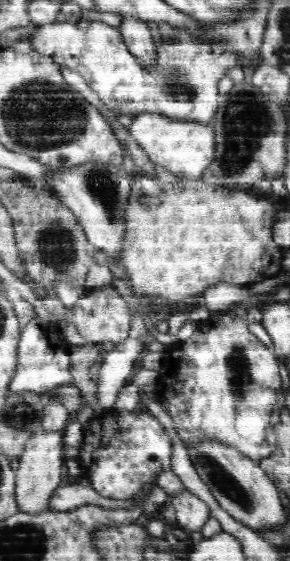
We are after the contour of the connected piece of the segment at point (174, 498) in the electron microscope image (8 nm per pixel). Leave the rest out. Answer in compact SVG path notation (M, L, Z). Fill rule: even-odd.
M187 490L171 495L168 503L176 510L179 527L187 532L201 531L210 517L209 505Z

